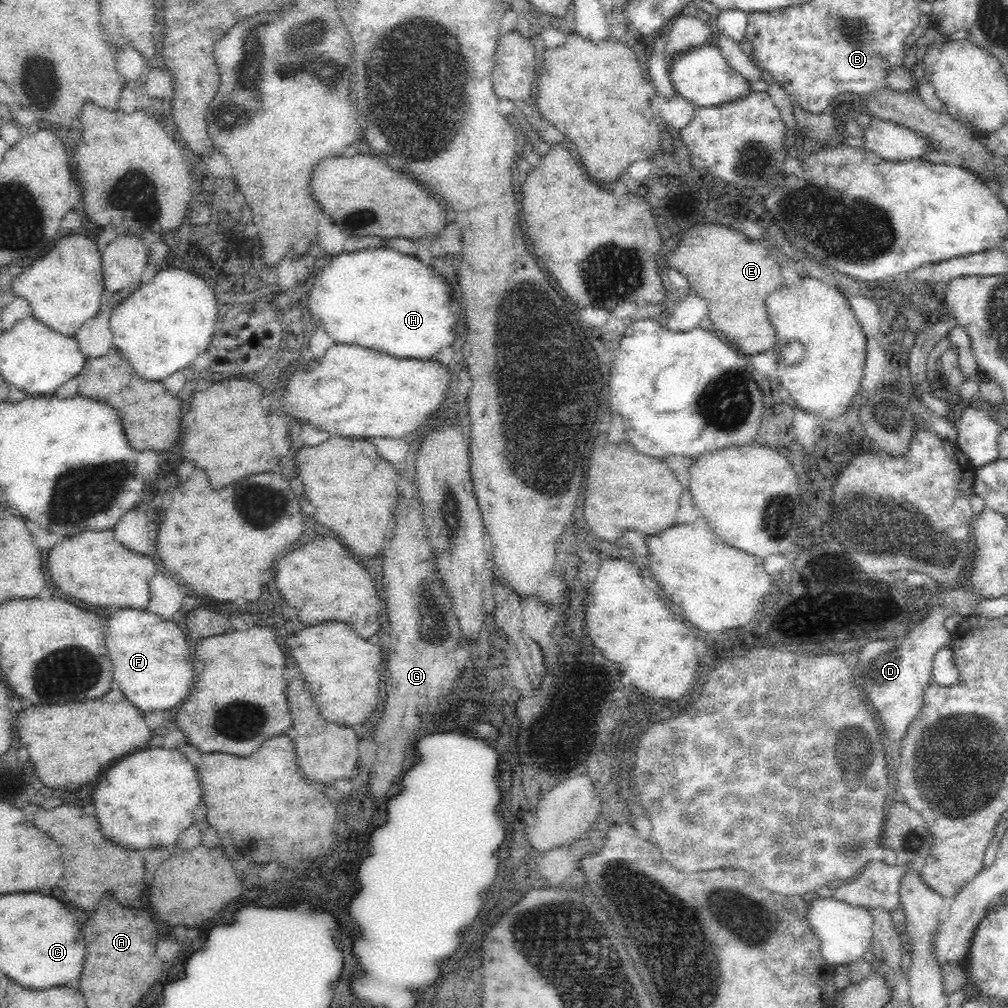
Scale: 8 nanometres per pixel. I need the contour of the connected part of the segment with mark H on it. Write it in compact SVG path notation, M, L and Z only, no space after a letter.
M364 248L364 250L356 250L331 257L328 262L316 272L314 282L312 282L312 288L309 290L308 308L310 315L312 315L314 319L319 319L320 325L335 343L358 344L363 348L370 348L377 352L390 354L391 356L428 360L434 357L434 354L438 352L440 346L442 346L442 348L452 346L455 340L456 330L454 330L454 326L457 326L457 324L454 324L454 318L460 318L460 316L458 316L459 314L450 316L450 314L454 314L452 310L456 308L454 299L454 286L450 286L442 276L434 272L432 266L422 264L422 262L418 262L418 260L412 258L412 256L408 256L408 254L404 256L404 254L400 254L400 252L396 252L396 250L390 250L390 248Z

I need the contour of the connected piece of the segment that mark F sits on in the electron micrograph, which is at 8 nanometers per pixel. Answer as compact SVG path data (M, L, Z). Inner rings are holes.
M122 608L118 614L112 614L106 622L106 646L114 666L112 680L124 692L124 696L134 702L140 710L166 710L180 704L188 694L190 680L194 682L194 664L190 664L190 656L186 652L184 632L174 622L162 620L160 615L142 612L142 609Z

